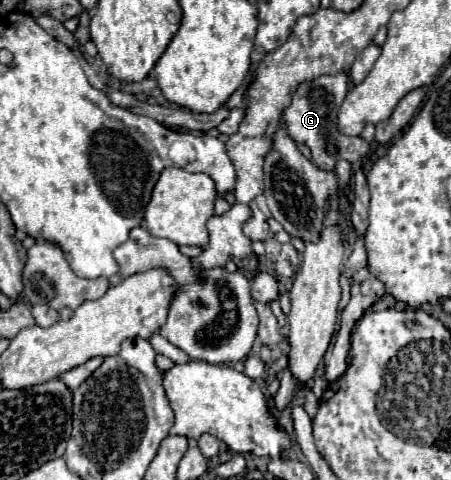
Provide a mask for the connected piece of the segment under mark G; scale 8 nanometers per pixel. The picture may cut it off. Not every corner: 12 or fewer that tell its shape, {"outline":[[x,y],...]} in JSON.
{"outline":[[348,72],[302,82],[282,120],[320,170],[370,152],[360,136],[334,132]]}

